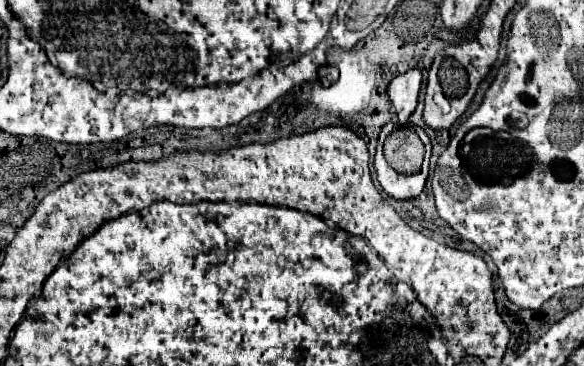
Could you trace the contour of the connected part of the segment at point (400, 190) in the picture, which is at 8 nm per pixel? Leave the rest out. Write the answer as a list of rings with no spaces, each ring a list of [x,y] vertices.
[[[378,143],[376,147],[376,157],[374,157],[374,167],[376,167],[376,179],[380,183],[380,187],[394,199],[398,201],[404,201],[404,199],[416,199],[422,189],[424,189],[424,183],[426,183],[426,177],[428,177],[428,157],[430,153],[426,155],[424,159],[424,165],[422,165],[422,171],[418,171],[416,175],[398,175],[398,171],[394,171],[384,155],[382,155],[382,147]]]

